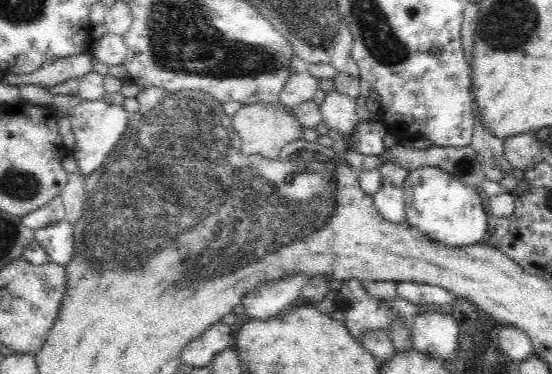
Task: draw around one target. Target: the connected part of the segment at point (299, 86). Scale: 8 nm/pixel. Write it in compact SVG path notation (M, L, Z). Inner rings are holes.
M305 73L291 74L285 82L279 96L279 102L287 107L297 107L304 101L312 100L318 87L319 78Z

